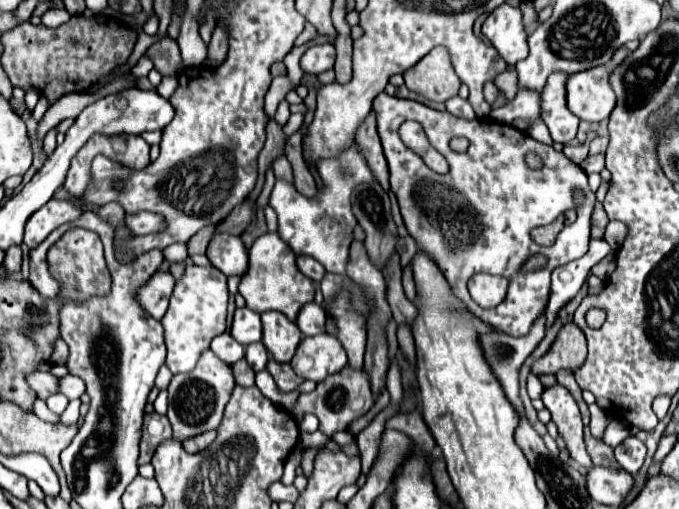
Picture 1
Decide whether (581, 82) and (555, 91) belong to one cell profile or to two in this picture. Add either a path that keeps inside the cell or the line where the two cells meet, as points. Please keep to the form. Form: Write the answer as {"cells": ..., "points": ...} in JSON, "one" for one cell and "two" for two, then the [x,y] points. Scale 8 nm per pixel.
{"cells":"two","points":[[569,75],[569,80],[566,86],[567,107],[569,108],[569,111],[571,111],[571,113],[574,113],[577,117],[579,117],[580,121]]}

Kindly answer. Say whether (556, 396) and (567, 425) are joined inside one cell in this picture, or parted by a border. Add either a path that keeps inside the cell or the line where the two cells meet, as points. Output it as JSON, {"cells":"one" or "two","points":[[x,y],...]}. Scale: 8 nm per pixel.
{"cells":"one","points":[[559,412]]}

